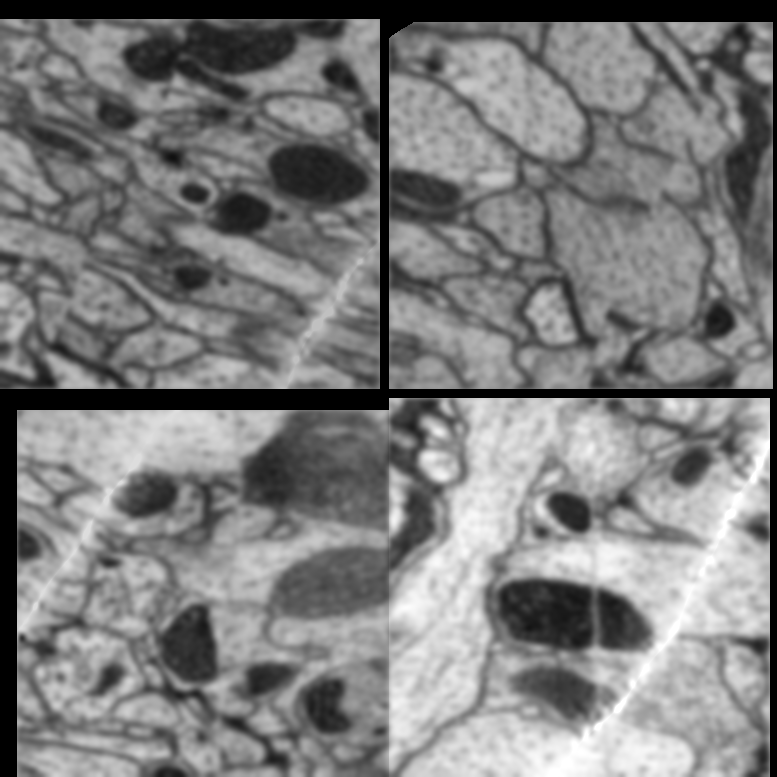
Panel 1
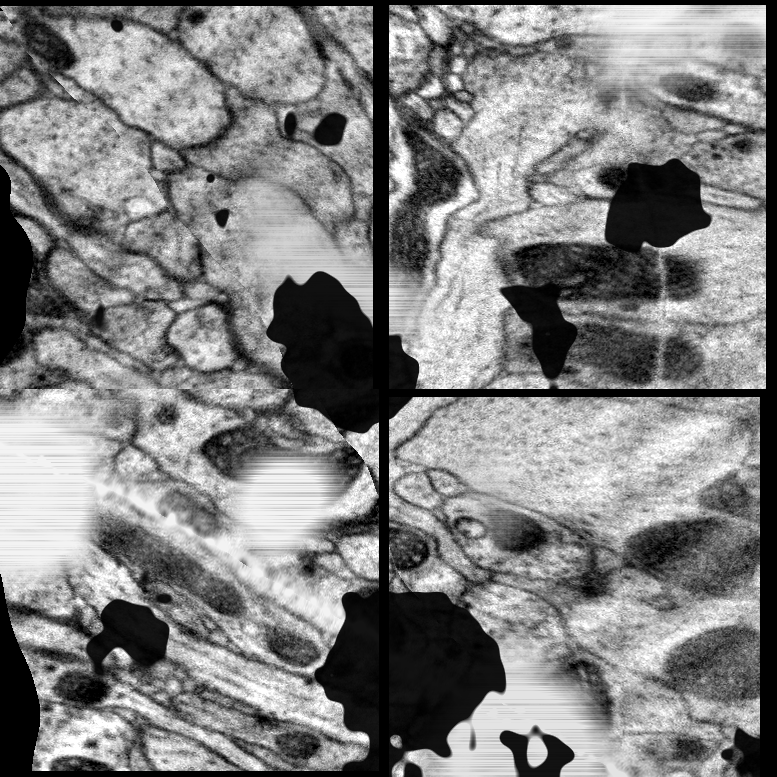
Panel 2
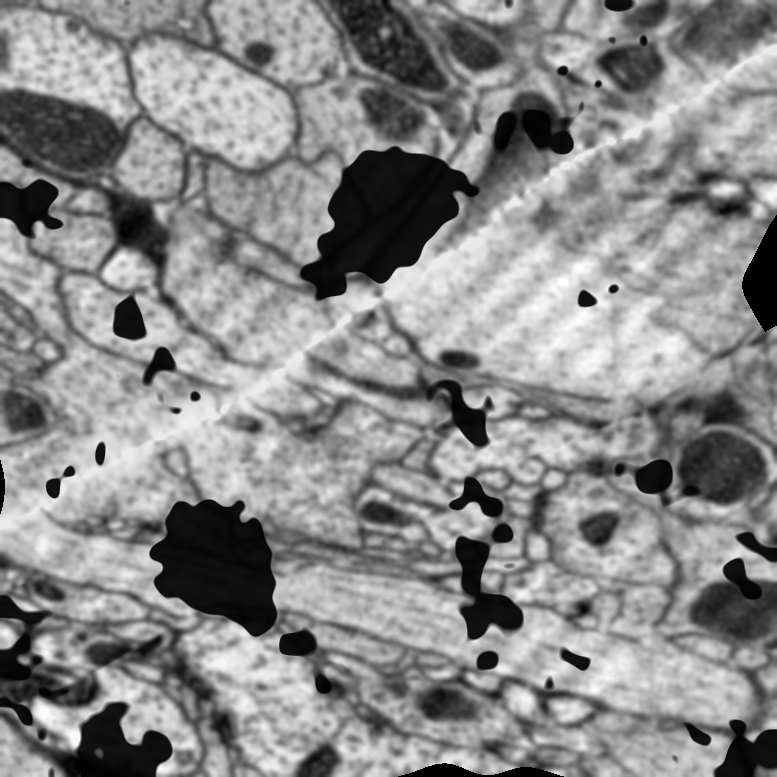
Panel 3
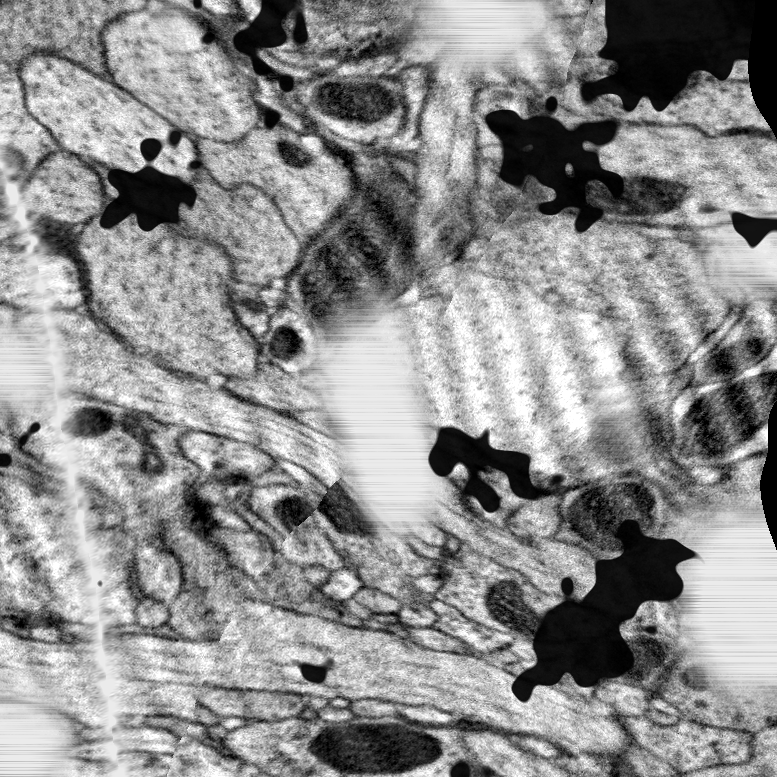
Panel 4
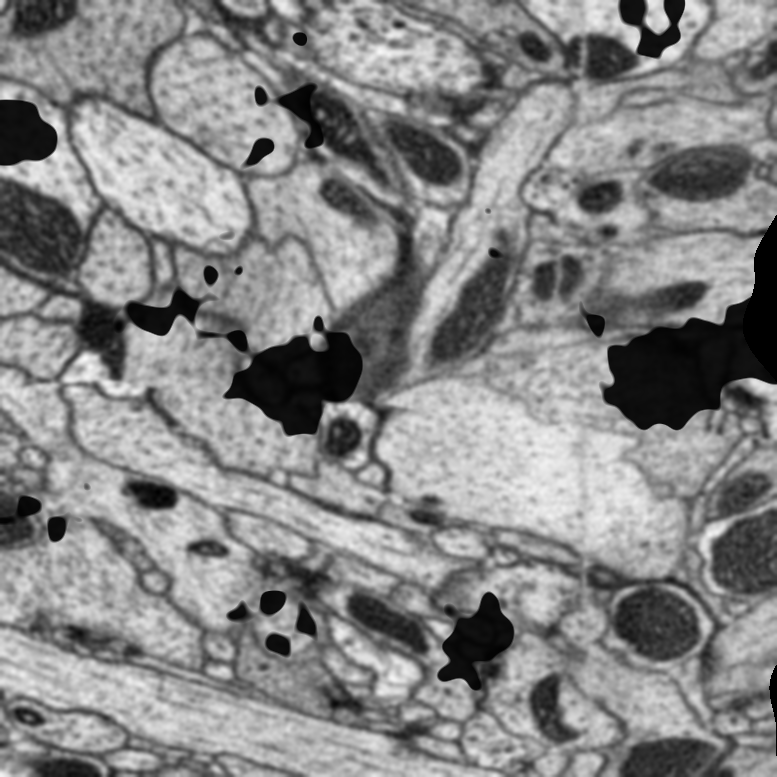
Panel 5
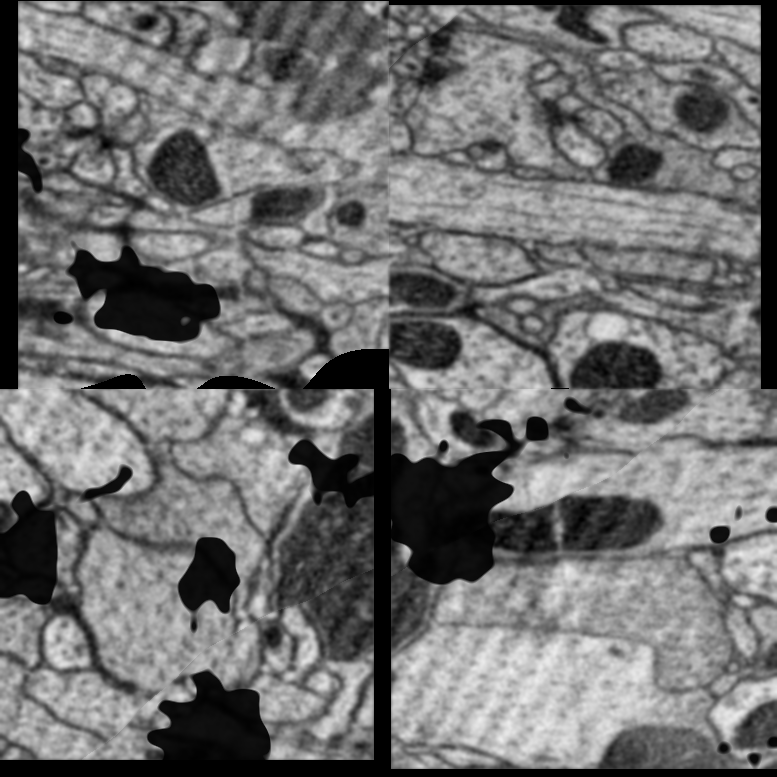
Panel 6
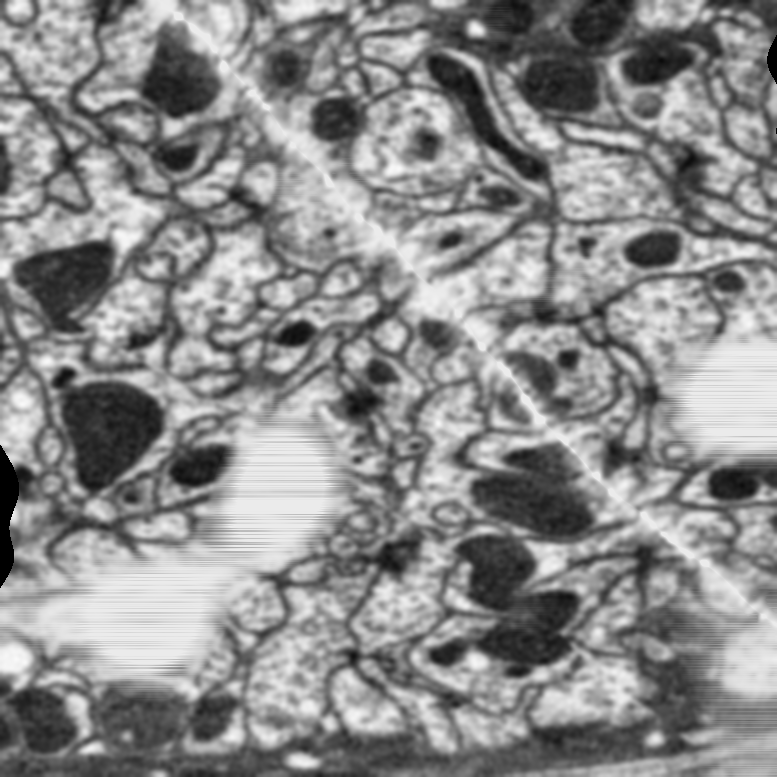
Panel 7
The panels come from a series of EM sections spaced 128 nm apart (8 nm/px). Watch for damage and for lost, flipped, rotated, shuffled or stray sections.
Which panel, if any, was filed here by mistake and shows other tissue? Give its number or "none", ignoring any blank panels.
7

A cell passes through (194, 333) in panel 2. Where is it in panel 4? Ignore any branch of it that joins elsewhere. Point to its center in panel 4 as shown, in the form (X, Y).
(55, 284)

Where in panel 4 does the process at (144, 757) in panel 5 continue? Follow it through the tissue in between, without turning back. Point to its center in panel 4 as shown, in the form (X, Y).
(146, 739)

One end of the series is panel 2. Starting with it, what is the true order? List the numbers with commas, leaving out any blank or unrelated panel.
2, 1, 6, 4, 5, 3

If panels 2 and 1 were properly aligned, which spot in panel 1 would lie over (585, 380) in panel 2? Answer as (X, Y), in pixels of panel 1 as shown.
(546, 719)

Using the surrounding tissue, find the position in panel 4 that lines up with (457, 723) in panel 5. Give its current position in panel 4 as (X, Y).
(420, 612)

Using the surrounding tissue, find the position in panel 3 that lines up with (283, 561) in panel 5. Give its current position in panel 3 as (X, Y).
(308, 427)

